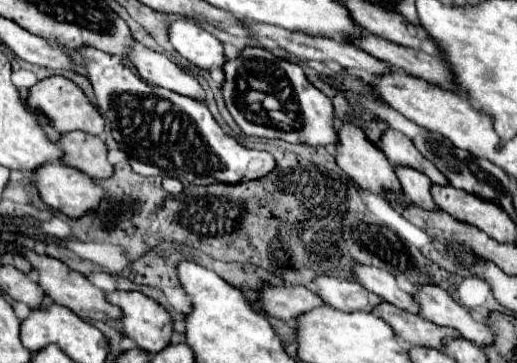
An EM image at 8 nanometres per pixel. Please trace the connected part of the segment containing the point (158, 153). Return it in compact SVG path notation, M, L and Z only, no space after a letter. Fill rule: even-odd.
M82 49L82 53L70 53L74 65L86 69L100 113L110 119L112 135L120 149L128 155L130 165L140 175L180 177L188 183L242 183L262 179L276 169L276 161L268 151L248 149L240 145L232 135L224 133L206 105L190 101L152 85L128 67L120 57L102 53L98 49Z

